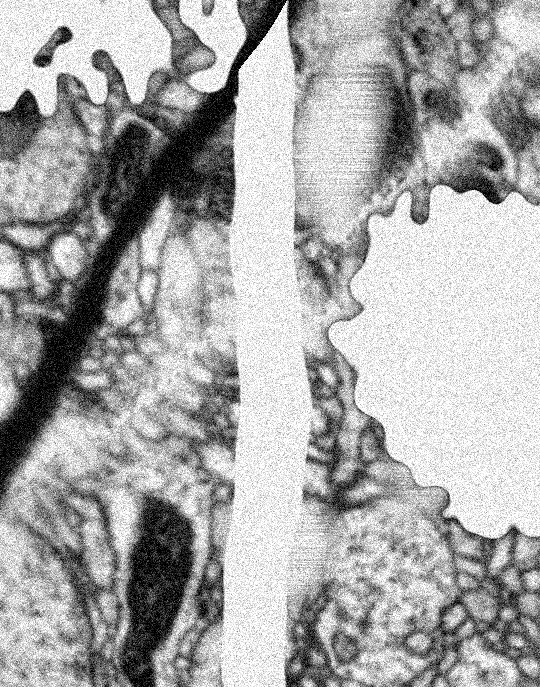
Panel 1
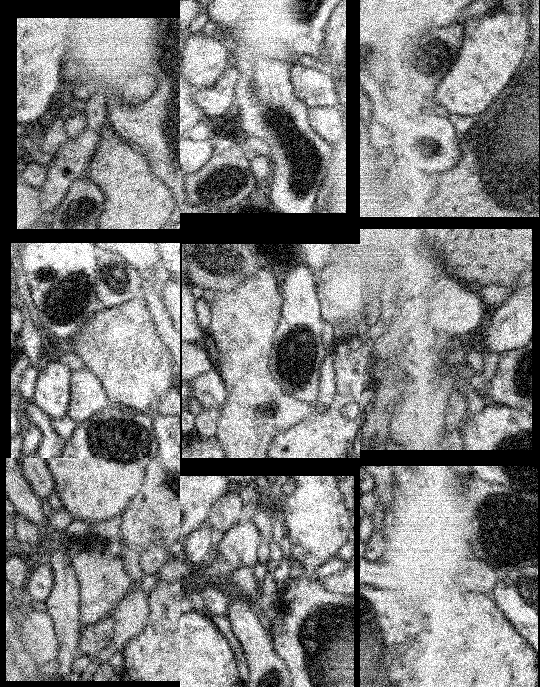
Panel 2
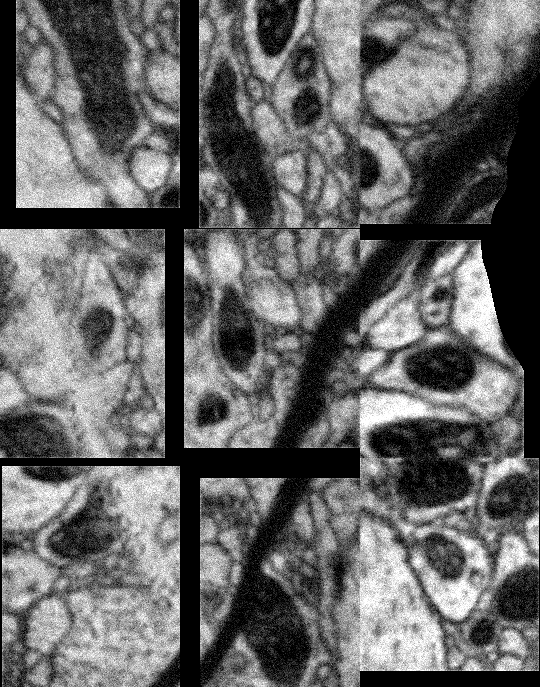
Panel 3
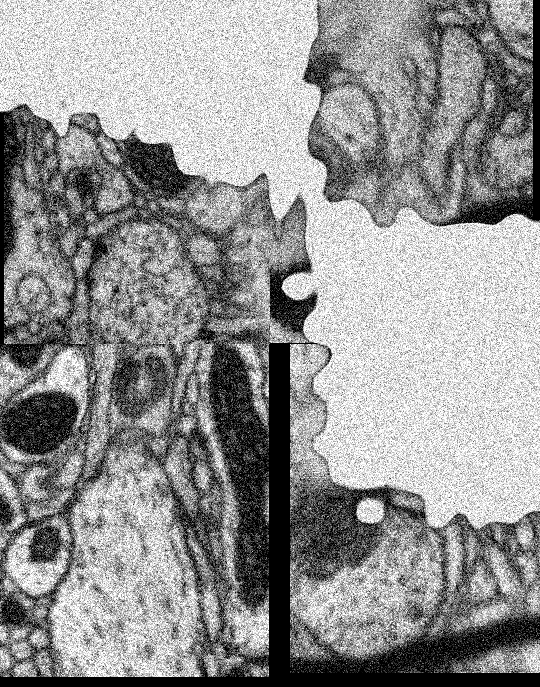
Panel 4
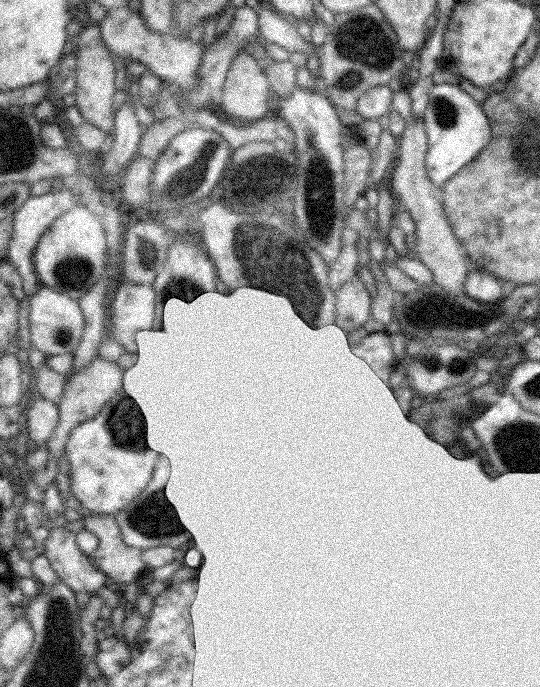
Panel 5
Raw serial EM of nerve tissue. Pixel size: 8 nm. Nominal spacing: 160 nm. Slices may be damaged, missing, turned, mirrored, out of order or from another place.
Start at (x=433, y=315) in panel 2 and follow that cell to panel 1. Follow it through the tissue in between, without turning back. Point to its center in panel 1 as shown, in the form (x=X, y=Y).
(x=68, y=253)

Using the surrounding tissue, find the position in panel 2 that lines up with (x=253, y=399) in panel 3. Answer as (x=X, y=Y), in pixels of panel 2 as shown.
(x=309, y=397)

